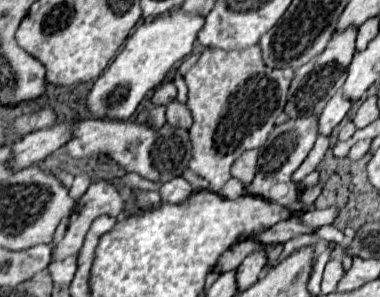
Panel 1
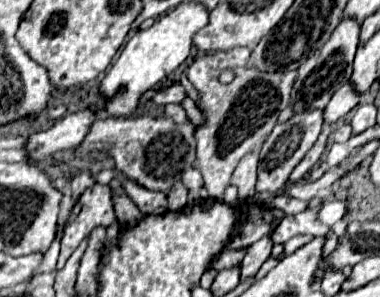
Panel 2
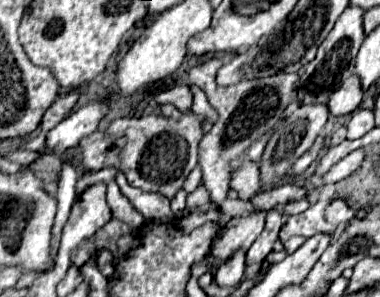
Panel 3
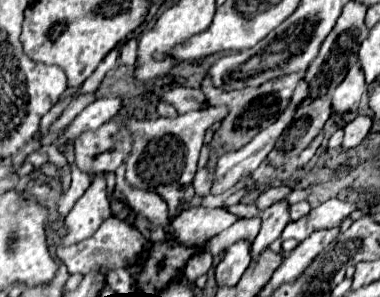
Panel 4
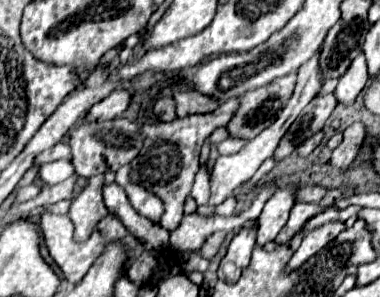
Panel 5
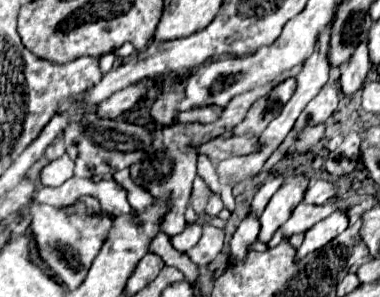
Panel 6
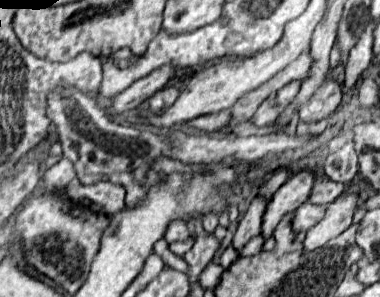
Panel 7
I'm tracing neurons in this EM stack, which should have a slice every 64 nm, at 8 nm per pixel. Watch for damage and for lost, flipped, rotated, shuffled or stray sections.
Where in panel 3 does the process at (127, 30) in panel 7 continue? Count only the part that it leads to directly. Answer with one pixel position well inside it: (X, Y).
(72, 26)

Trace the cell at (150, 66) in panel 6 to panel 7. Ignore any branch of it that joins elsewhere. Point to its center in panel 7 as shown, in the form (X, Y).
(257, 19)

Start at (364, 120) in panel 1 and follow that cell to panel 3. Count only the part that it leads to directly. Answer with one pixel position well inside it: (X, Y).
(363, 120)

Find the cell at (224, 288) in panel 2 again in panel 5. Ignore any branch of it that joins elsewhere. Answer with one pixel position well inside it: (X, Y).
(238, 257)

